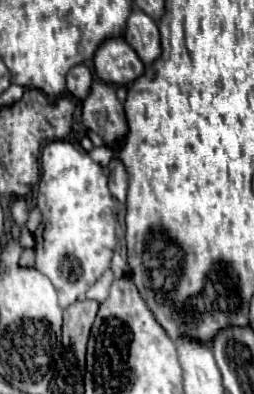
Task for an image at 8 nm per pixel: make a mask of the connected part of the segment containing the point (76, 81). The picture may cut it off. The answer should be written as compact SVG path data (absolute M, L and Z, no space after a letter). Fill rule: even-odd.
M78 65L78 67L72 67L70 69L70 75L66 77L66 83L68 83L68 93L74 95L74 99L80 99L84 101L86 95L90 93L90 85L92 85L92 73L86 65Z

